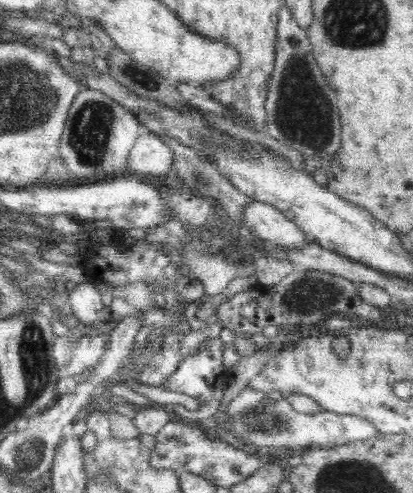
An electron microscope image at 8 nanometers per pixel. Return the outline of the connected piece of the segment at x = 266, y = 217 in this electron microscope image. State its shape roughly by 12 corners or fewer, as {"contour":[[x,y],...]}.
{"contour":[[250,199],[243,226],[274,247],[311,242],[283,212]]}

